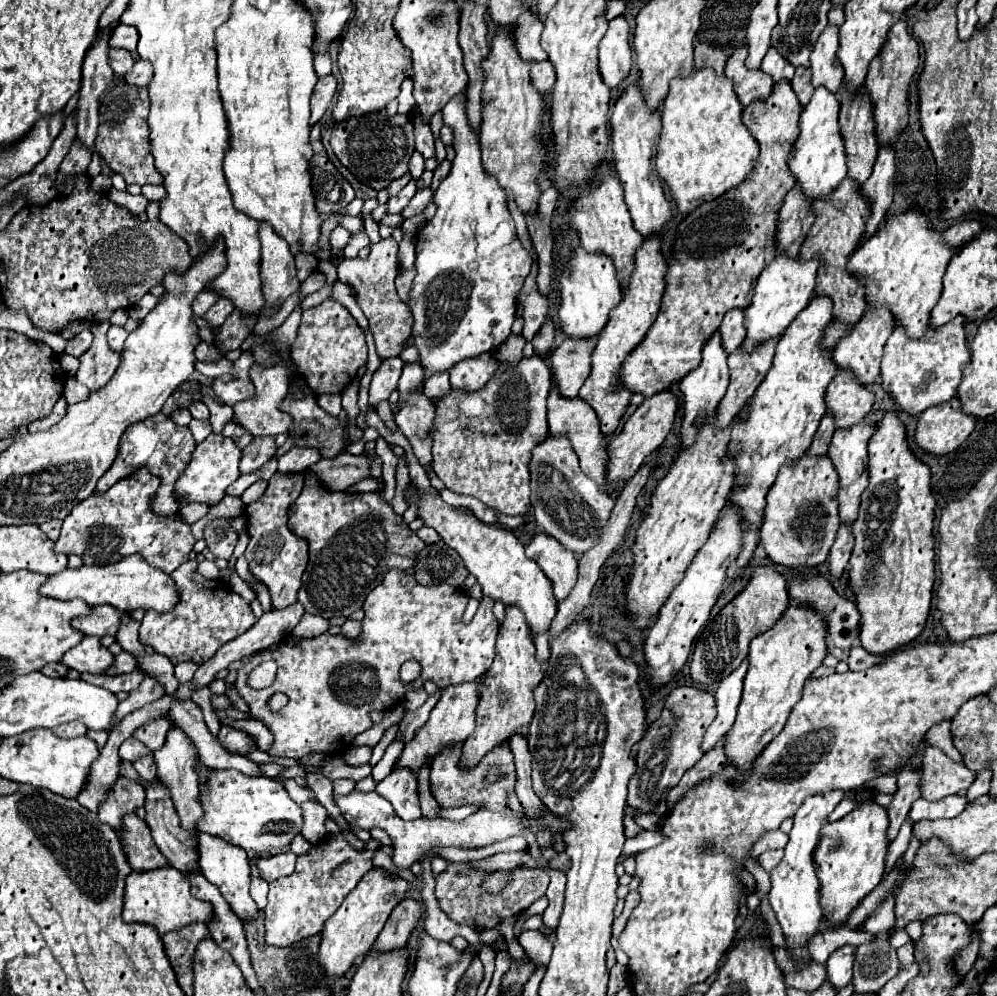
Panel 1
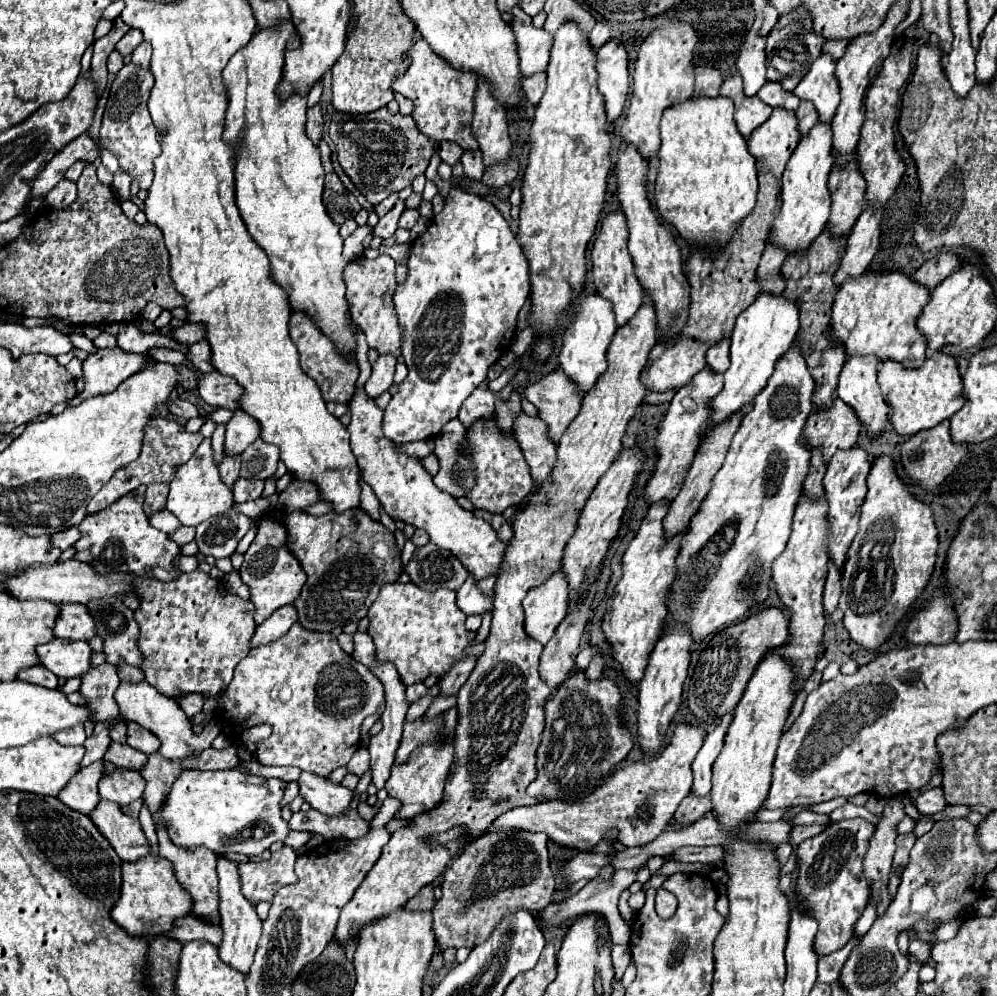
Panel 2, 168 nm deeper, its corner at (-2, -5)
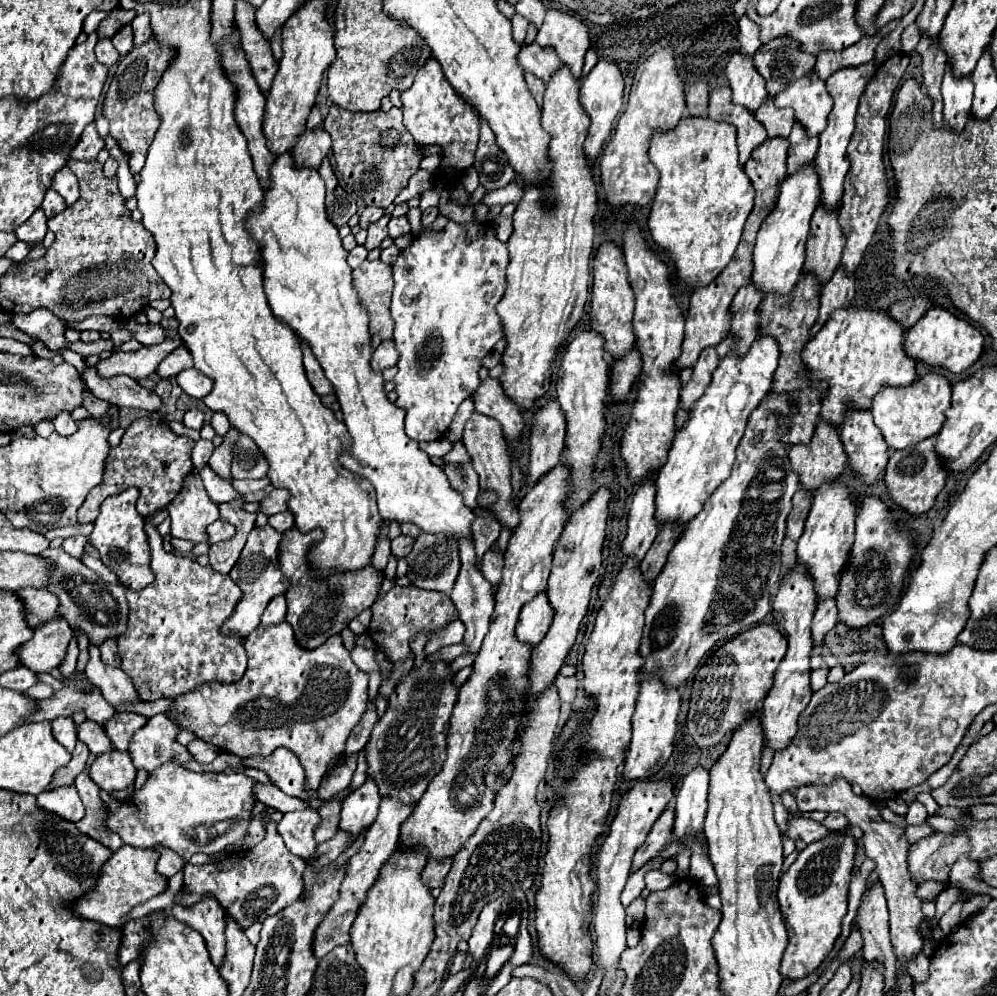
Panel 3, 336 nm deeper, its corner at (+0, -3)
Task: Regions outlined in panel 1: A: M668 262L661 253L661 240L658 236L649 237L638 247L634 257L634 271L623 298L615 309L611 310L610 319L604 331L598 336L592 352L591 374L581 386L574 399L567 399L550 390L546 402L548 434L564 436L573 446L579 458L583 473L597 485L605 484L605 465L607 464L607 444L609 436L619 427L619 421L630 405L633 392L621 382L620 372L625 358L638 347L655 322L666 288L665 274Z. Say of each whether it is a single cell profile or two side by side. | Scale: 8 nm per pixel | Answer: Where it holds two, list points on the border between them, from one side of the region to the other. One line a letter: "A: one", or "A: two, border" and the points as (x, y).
A: two, border (578, 395), (594, 411), (600, 432), (608, 439)

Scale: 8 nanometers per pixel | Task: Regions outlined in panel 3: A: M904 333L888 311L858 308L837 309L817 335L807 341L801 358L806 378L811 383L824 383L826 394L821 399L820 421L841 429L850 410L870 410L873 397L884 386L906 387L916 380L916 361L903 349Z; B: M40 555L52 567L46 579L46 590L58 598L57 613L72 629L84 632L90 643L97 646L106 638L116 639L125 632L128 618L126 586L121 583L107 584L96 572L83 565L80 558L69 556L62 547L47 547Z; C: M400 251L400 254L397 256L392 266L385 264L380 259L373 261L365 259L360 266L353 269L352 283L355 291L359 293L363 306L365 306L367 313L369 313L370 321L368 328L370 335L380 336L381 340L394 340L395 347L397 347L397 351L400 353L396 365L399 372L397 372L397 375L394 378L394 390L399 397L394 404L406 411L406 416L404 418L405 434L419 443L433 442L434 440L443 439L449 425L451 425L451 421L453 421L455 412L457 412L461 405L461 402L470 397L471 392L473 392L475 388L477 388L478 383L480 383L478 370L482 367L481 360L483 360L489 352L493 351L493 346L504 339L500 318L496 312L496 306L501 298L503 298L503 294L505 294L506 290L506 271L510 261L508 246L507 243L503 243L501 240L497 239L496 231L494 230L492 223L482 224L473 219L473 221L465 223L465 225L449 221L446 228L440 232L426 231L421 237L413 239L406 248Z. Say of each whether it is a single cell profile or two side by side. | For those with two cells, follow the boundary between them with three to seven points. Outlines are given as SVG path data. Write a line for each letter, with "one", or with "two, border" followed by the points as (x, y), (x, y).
A: one
B: one
C: two, border (392, 266), (393, 287), (389, 305), (393, 320), (392, 338)

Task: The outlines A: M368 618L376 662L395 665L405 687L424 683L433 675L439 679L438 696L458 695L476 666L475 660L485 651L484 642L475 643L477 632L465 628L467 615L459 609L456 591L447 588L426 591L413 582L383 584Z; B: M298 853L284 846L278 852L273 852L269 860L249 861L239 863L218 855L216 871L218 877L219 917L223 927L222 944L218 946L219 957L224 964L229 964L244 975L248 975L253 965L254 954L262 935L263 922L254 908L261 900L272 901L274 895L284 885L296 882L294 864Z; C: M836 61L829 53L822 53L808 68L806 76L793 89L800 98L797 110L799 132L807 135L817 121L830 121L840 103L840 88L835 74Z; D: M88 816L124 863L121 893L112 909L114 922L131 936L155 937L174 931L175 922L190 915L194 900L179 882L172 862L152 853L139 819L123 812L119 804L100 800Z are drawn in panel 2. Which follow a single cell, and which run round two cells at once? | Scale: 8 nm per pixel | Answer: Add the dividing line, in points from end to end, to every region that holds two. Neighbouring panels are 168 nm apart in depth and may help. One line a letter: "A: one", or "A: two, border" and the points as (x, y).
A: two, border (474, 660), (471, 657), (464, 658), (439, 679)
B: two, border (238, 864), (240, 889), (253, 905)
C: two, border (800, 99), (804, 98), (814, 106), (818, 120)
D: two, border (151, 853), (149, 852), (134, 861), (123, 862)

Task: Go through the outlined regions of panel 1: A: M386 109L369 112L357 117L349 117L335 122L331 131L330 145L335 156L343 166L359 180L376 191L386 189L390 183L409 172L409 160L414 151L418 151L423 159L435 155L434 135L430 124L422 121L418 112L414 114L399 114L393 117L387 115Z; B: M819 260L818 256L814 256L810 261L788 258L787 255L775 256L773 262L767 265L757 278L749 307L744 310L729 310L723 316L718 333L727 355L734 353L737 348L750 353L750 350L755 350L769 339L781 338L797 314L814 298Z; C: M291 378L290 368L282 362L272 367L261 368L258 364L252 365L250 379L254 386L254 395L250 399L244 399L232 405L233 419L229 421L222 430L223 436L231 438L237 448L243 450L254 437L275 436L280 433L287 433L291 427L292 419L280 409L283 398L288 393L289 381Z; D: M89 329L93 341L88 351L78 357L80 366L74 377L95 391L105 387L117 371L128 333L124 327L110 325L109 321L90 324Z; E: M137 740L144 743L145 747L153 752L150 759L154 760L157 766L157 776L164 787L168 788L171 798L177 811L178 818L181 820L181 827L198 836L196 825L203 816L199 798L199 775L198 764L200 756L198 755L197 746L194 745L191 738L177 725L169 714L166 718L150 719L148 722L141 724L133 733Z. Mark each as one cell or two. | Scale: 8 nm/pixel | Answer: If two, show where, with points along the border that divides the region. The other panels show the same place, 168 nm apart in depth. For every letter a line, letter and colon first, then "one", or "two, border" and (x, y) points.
A: two, border (413, 115), (413, 132), (415, 149)
B: two, border (744, 310), (742, 314), (745, 333), (744, 338), (740, 342), (740, 347)
C: two, border (232, 420), (239, 423), (253, 437)
D: two, border (110, 325), (105, 332), (105, 337), (107, 343), (119, 352)
E: two, border (165, 718), (170, 722), (170, 727), (166, 732), (163, 745), (154, 751)

